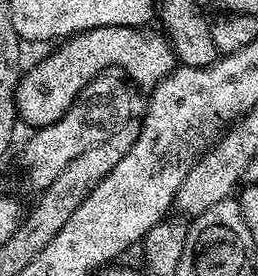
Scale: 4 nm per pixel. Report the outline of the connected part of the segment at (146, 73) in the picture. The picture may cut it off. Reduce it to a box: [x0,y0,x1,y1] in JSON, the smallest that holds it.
[17,25,175,127]

